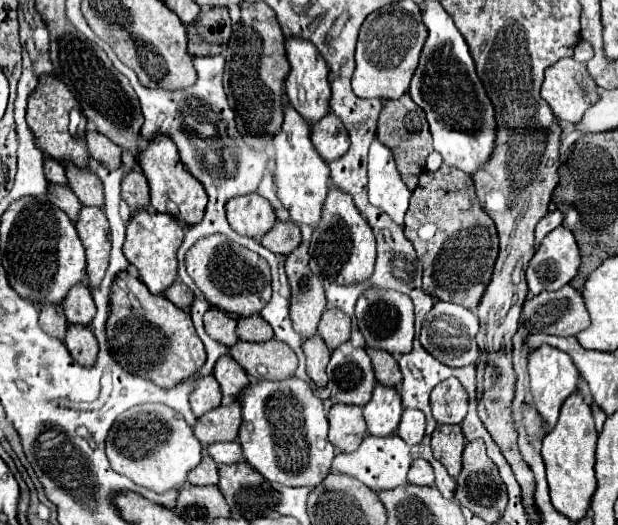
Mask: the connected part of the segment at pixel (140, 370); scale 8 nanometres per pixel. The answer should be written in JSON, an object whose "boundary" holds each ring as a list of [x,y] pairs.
{"boundary":[[[120,273],[114,279],[106,335],[114,359],[126,367],[126,371],[150,379],[162,389],[172,389],[192,375],[198,375],[206,363],[206,349],[196,335],[190,315],[164,295],[152,295],[140,279],[128,273]]]}

